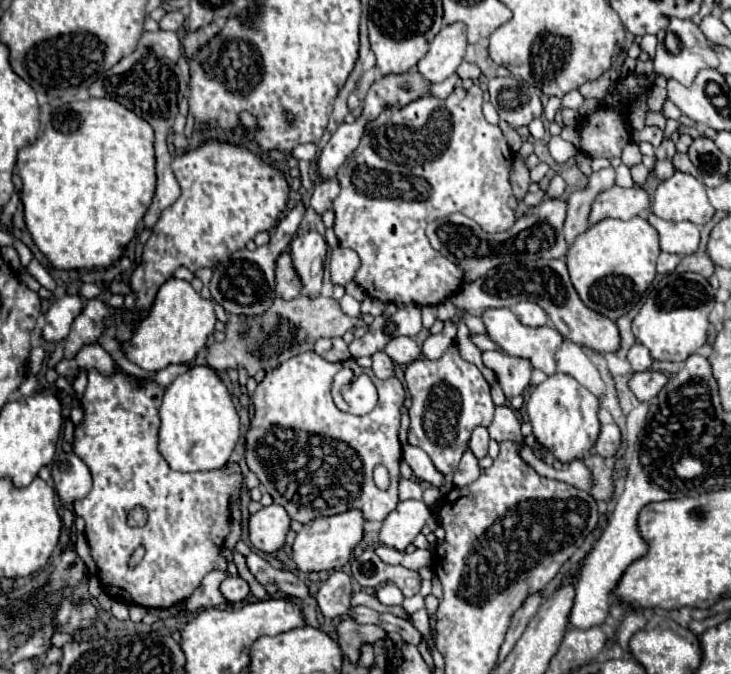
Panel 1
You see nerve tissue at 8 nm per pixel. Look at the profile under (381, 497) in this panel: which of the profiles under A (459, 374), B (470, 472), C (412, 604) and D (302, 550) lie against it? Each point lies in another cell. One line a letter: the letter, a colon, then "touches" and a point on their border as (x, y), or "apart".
A: touches (404, 386)
B: apart
C: apart
D: touches (334, 514)

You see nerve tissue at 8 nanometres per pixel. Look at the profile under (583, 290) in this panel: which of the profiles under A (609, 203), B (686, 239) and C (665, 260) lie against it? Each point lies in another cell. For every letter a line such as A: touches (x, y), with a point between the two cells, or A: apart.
A: touches (615, 218)
B: touches (655, 230)
C: touches (656, 263)

